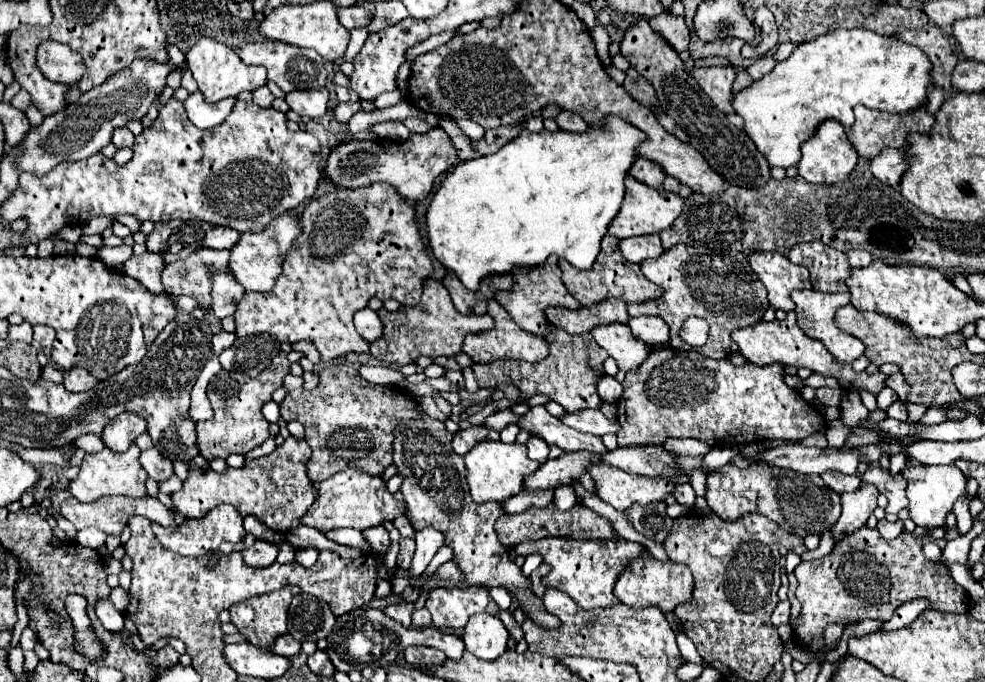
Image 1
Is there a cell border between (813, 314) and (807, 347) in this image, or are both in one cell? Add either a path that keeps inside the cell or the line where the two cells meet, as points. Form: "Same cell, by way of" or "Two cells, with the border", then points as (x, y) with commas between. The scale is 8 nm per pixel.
Two cells, with the border (794, 311), (799, 328), (807, 336), (822, 342), (825, 348), (827, 348), (828, 353), (831, 353), (837, 362), (844, 365), (852, 363)

